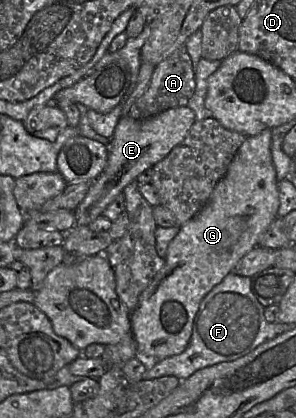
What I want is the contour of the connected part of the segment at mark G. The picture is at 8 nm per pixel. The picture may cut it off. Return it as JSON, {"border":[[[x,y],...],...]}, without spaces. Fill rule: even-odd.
{"border":[[[269,128],[255,136],[246,137],[208,202],[191,220],[180,226],[177,235],[169,243],[165,265],[140,294],[137,307],[130,313],[136,354],[157,361],[183,352],[190,341],[193,320],[201,300],[228,273],[233,272],[242,257],[258,246],[262,235],[278,217],[278,180],[271,144],[272,129]]]}

